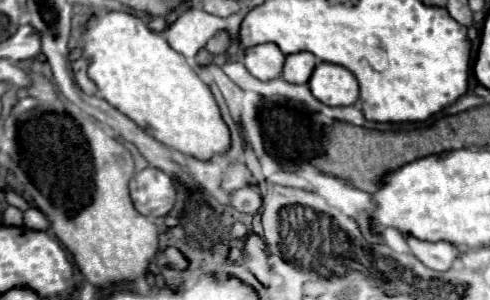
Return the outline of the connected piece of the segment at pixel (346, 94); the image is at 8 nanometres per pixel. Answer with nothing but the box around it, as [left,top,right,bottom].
[309,62,359,106]

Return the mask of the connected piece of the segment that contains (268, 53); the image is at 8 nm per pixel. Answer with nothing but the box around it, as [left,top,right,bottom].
[243,44,285,80]

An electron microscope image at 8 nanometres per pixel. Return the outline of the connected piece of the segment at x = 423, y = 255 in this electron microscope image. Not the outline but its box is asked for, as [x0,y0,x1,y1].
[405,236,459,270]

